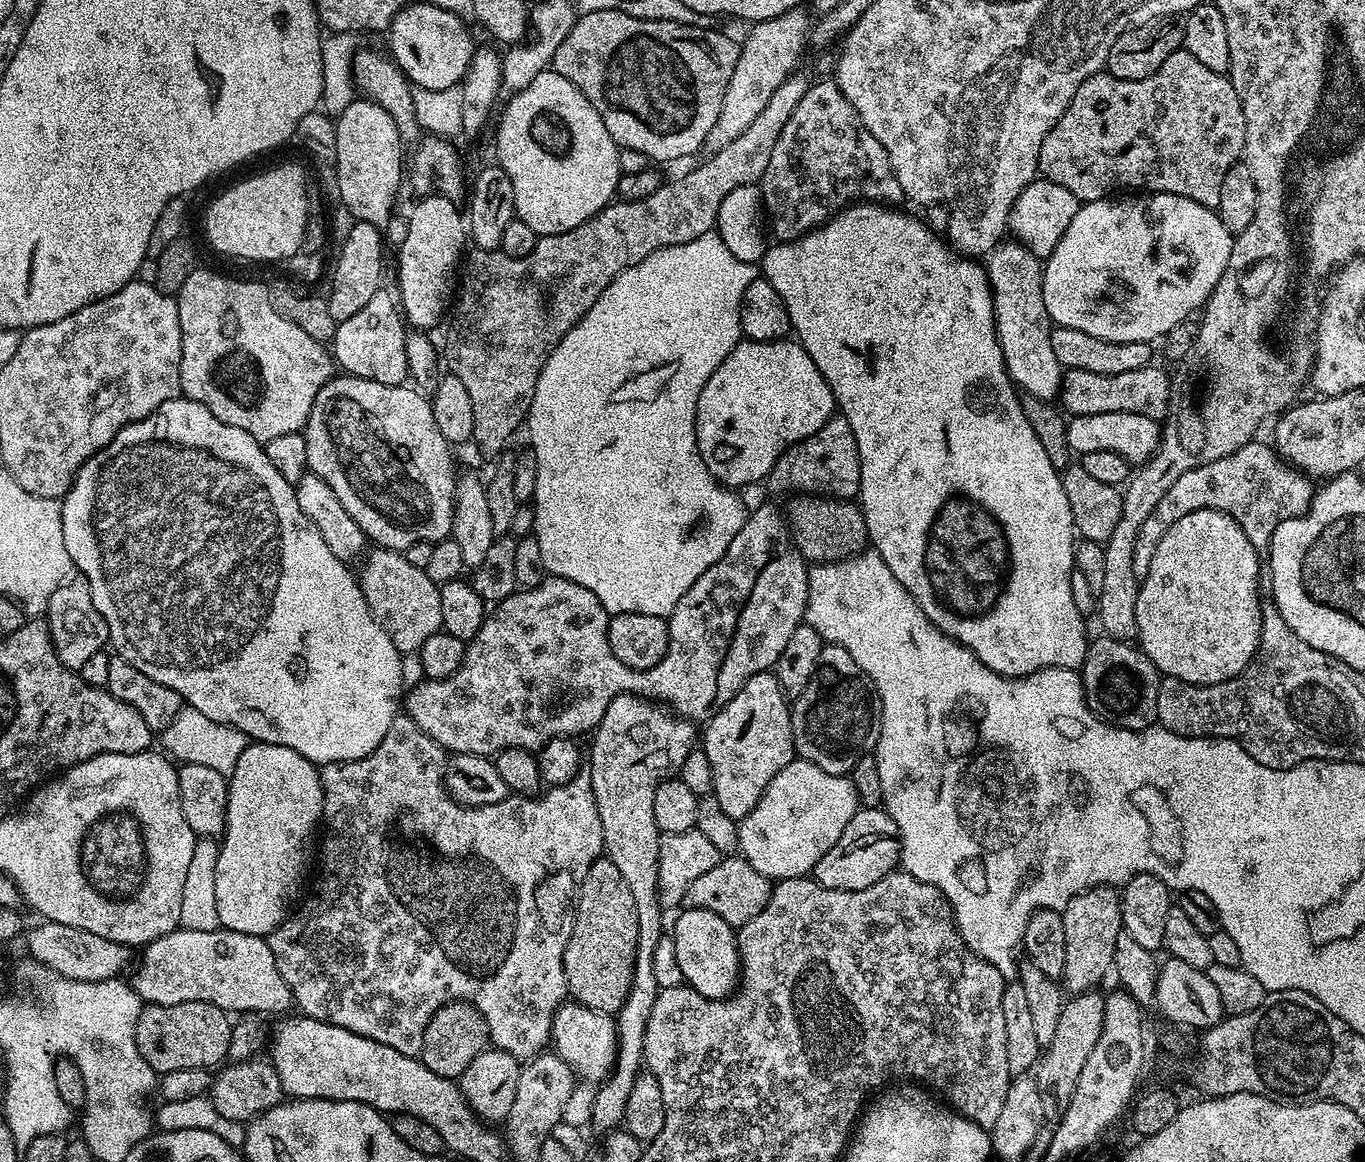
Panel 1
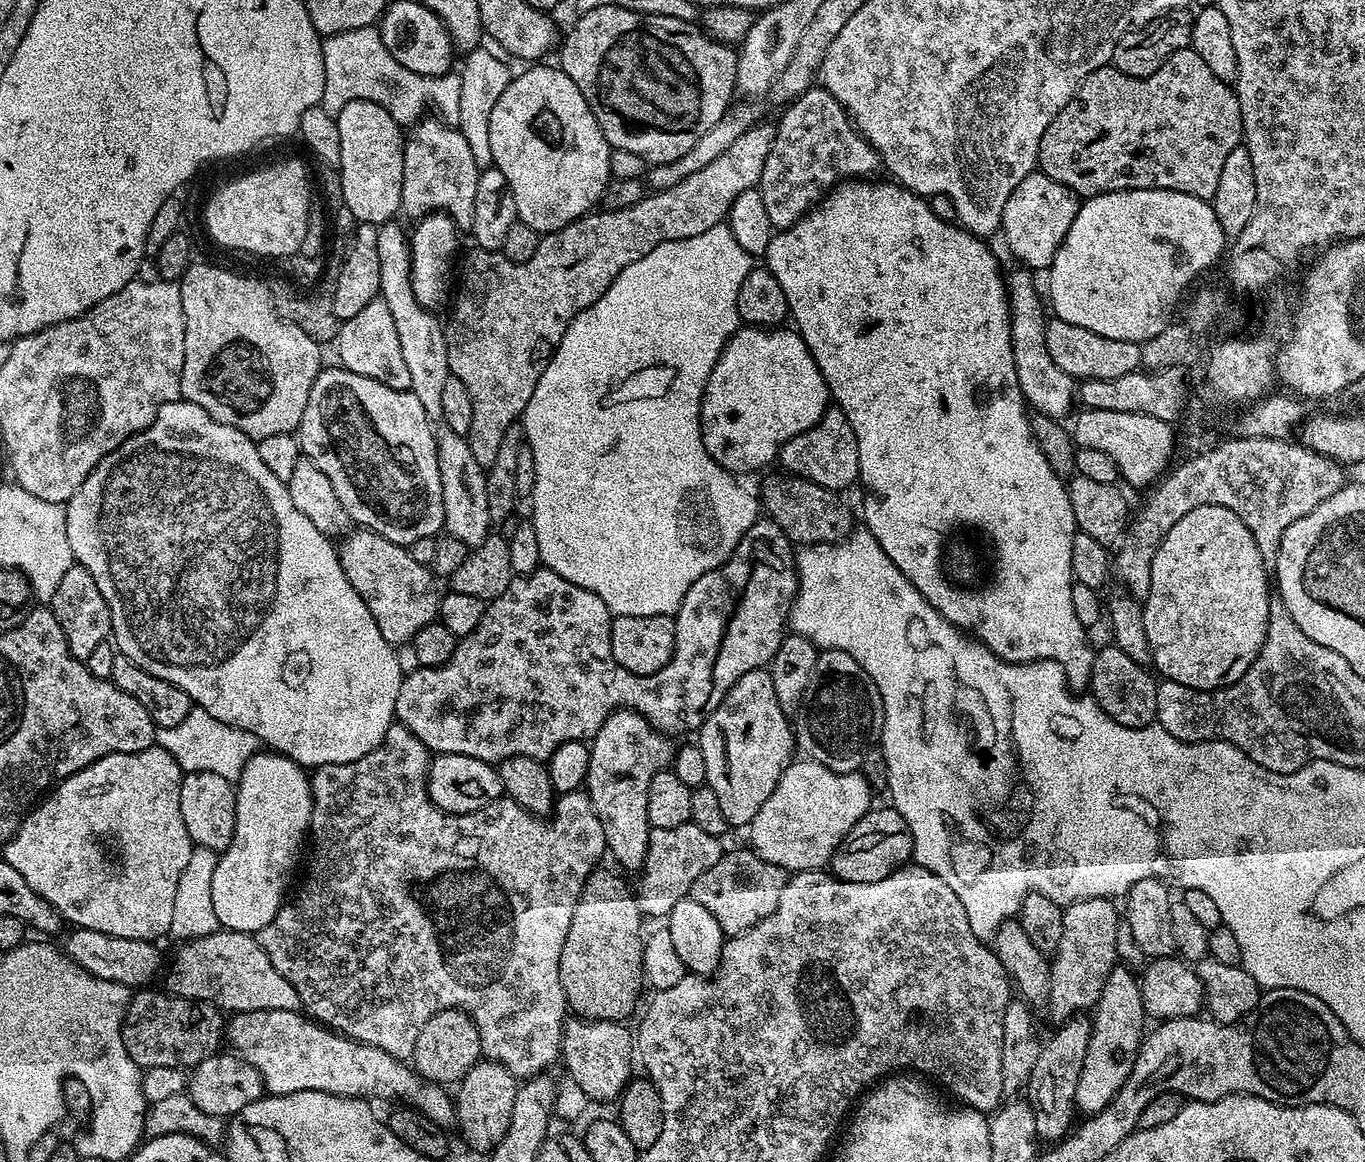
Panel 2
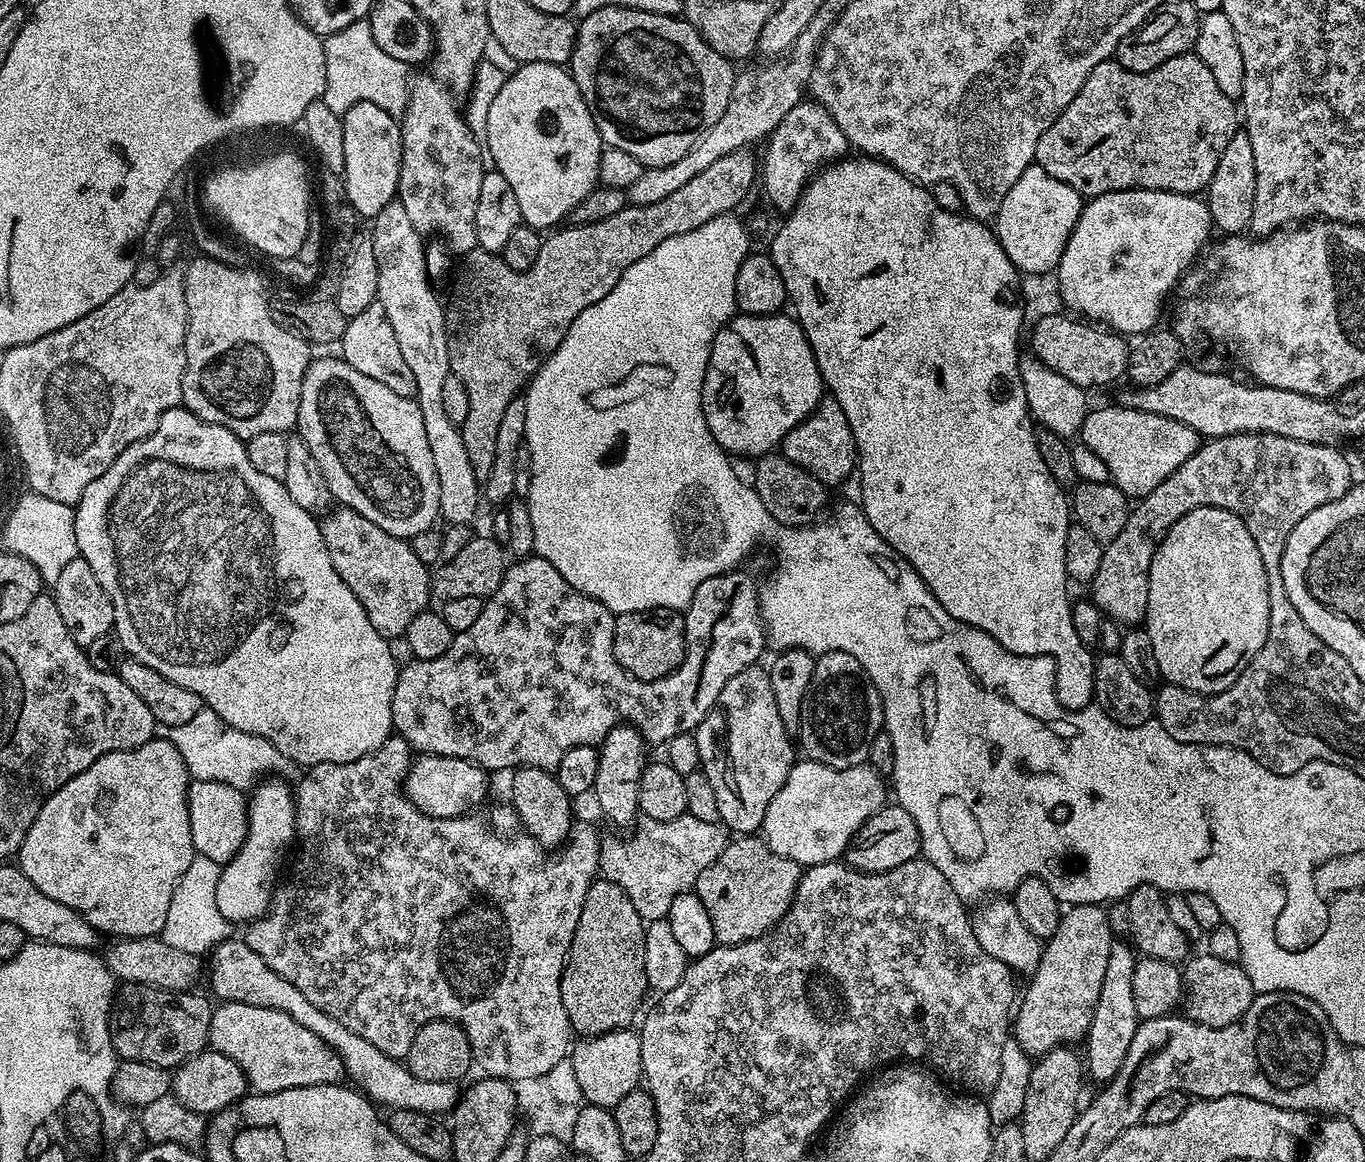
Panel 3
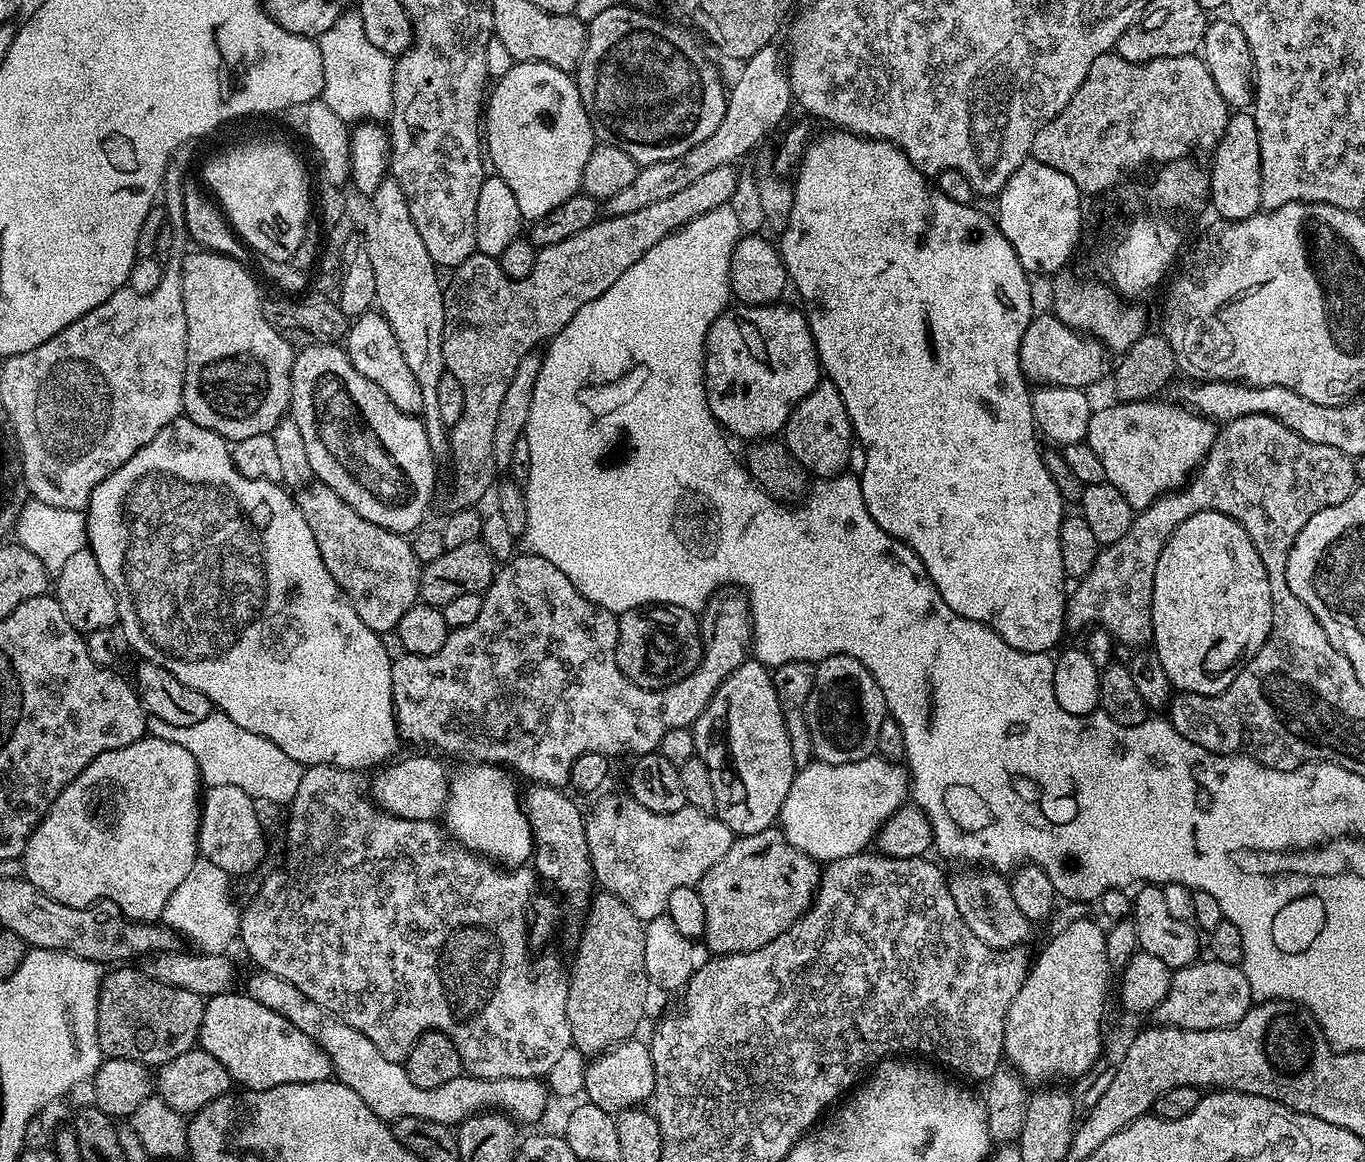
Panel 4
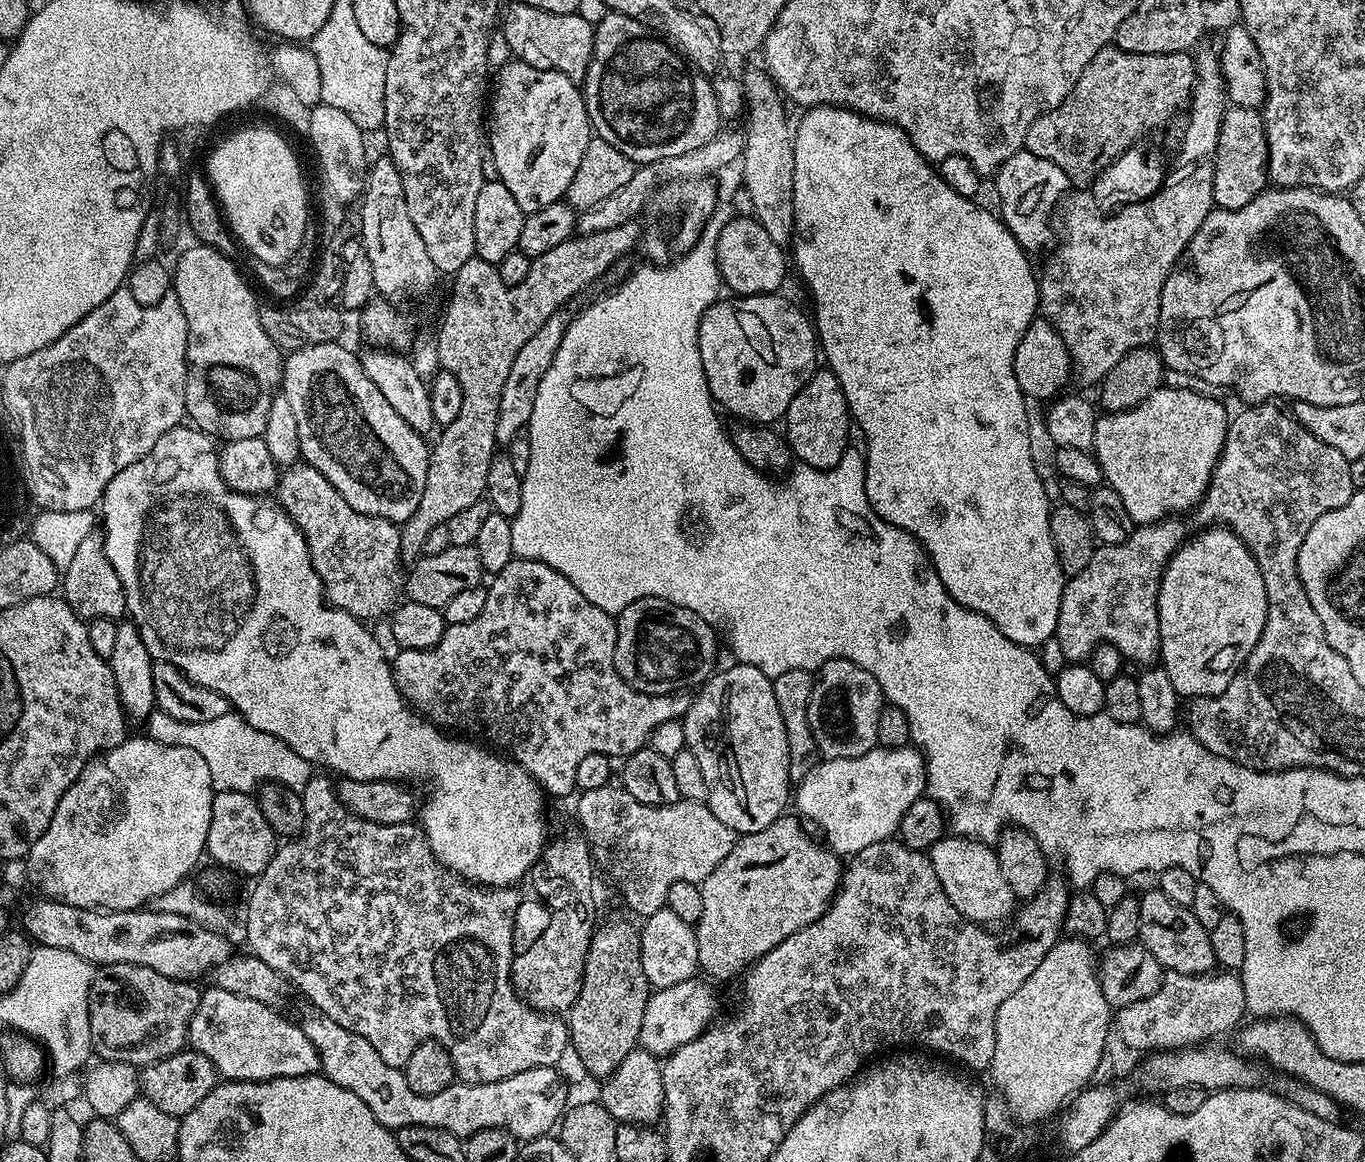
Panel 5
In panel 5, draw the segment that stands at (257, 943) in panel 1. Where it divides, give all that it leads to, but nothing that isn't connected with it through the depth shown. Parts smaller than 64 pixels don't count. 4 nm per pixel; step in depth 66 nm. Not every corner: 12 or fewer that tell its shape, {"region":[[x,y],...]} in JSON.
{"region":[[299,1026],[320,1072],[395,1130],[549,1135],[569,1103],[555,1067],[419,1096],[362,1034]]}

